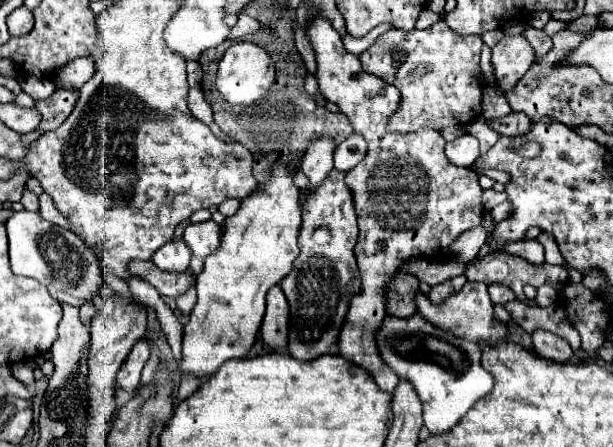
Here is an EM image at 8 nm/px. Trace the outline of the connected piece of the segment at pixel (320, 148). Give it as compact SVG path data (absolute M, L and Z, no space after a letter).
M325 135L319 137L317 141L313 141L307 151L305 157L301 161L301 171L311 179L311 187L305 189L301 193L301 203L307 201L307 197L311 195L311 191L329 175L329 171L333 169L333 153L335 153L335 143L333 137Z

